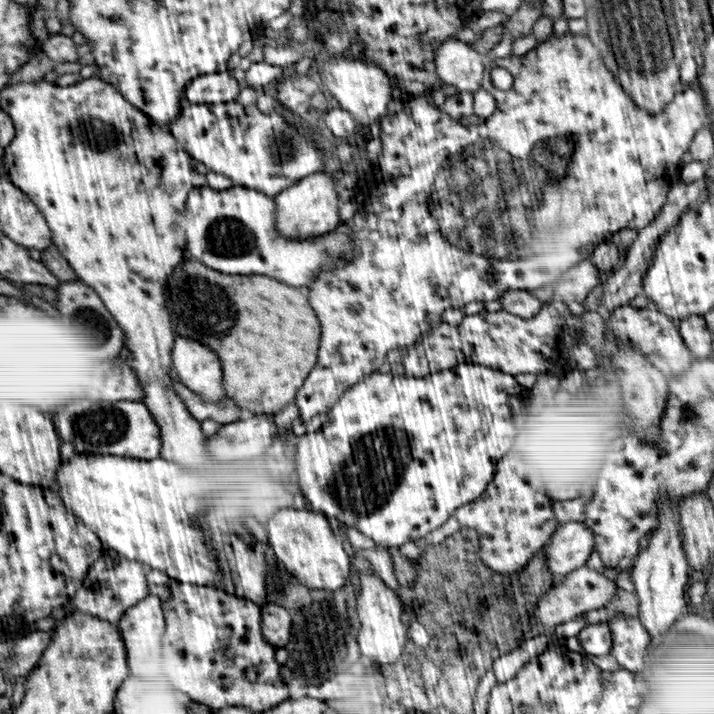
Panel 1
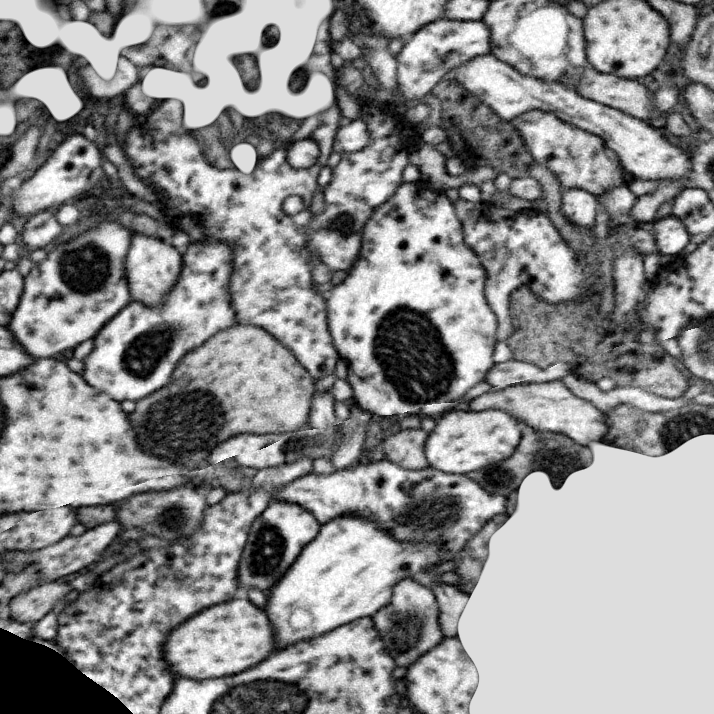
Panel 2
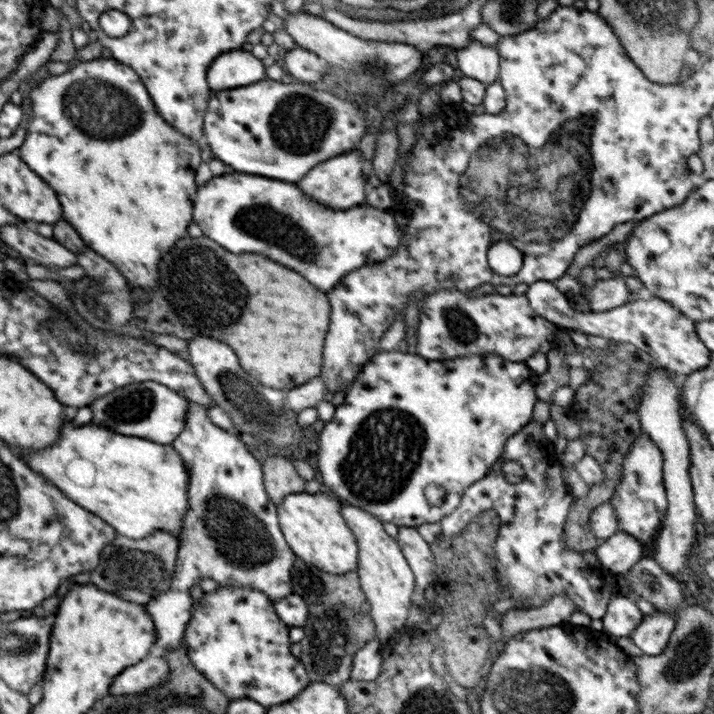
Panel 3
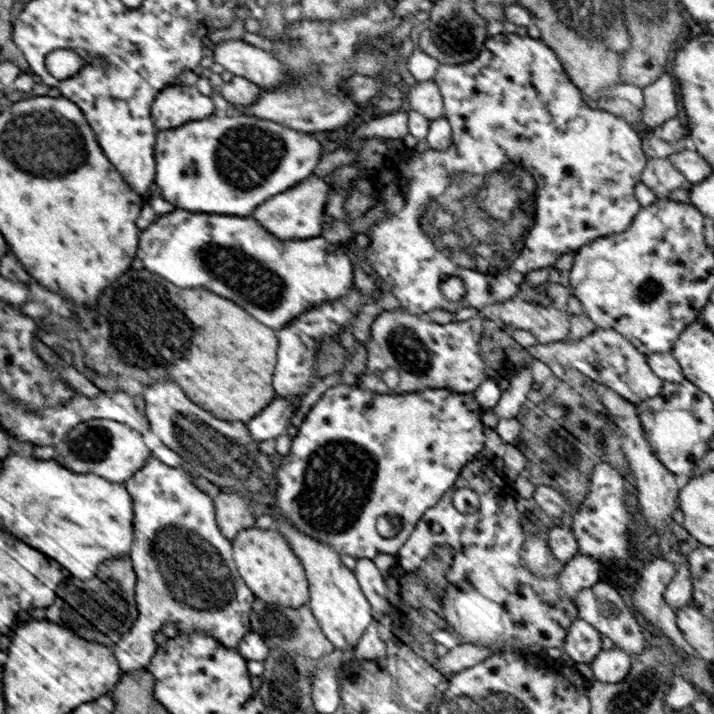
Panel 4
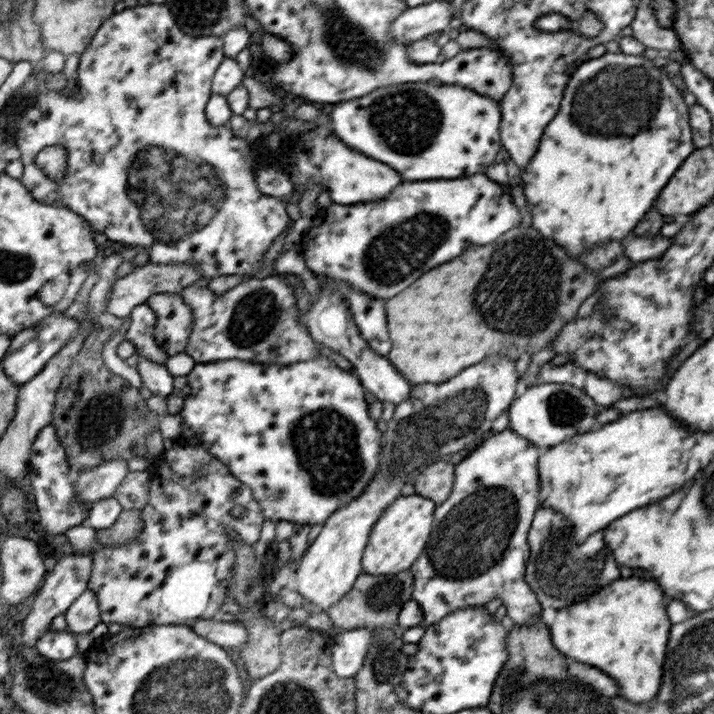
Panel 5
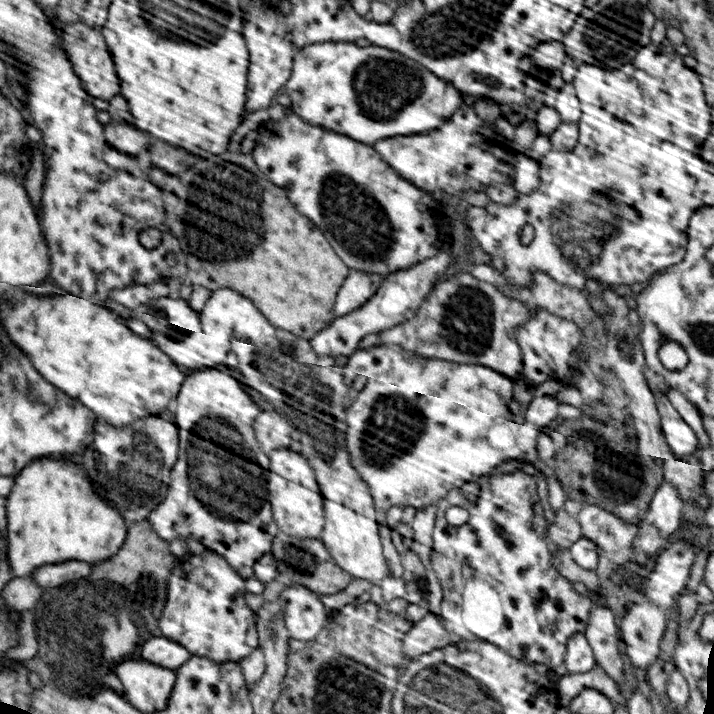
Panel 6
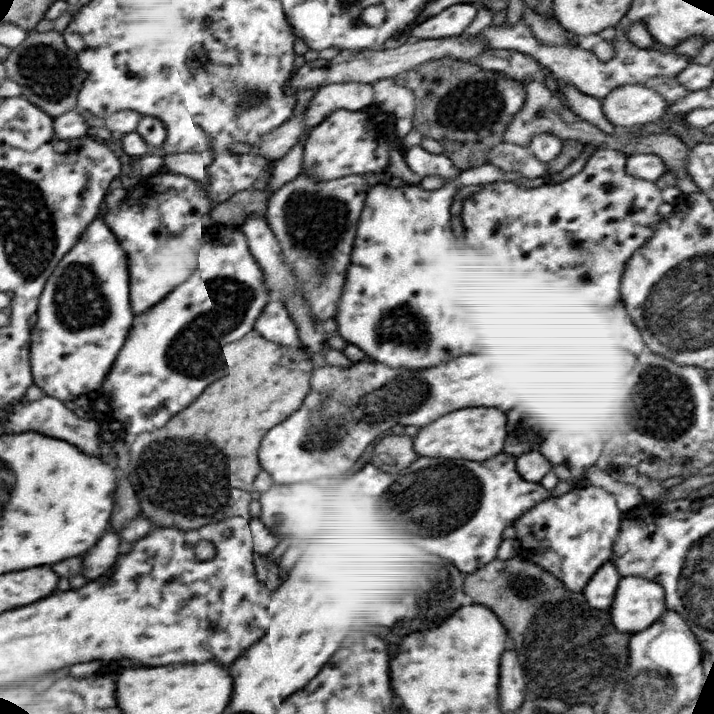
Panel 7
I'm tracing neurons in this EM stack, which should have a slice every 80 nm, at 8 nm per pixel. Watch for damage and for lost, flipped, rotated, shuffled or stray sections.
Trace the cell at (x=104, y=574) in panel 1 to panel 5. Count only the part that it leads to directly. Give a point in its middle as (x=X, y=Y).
(x=554, y=570)

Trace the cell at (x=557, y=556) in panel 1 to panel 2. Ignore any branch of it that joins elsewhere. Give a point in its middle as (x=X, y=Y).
(x=579, y=205)

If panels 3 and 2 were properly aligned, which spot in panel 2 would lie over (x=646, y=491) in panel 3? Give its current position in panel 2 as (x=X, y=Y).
(x=574, y=144)

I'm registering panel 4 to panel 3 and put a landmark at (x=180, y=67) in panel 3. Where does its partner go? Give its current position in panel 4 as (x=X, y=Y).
(x=124, y=104)

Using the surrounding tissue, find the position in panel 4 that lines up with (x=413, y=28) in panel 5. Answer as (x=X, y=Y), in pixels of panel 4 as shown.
(x=243, y=62)

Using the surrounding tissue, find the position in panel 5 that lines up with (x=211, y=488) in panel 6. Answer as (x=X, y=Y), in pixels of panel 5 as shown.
(x=481, y=555)

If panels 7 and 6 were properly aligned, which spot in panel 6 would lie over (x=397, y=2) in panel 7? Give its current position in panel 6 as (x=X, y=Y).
(x=691, y=380)

